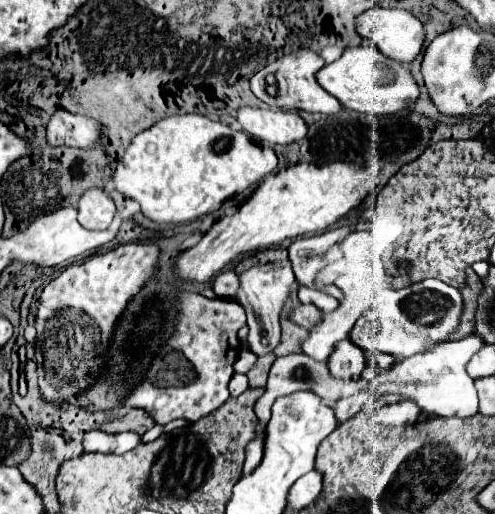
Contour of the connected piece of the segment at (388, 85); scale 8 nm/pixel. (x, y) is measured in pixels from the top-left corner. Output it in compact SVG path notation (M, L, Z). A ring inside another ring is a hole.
M365 40L357 48L347 48L339 60L323 66L317 72L317 82L345 108L367 114L395 114L409 108L419 98L419 86L415 84L411 72L401 62L383 56L371 40Z

